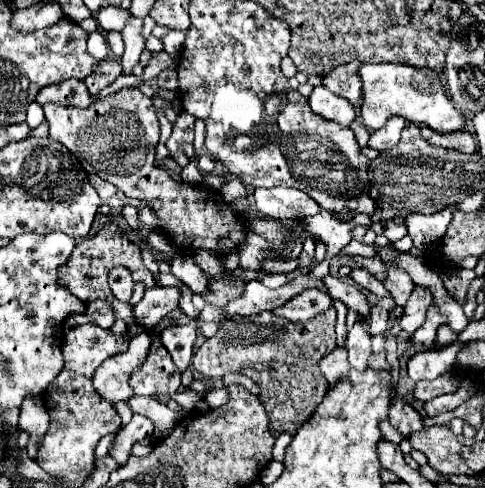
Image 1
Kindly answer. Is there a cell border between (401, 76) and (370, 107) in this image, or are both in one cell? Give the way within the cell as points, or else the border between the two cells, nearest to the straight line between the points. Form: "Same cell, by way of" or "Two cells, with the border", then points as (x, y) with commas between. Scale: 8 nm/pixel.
Same cell, by way of (393, 73)

